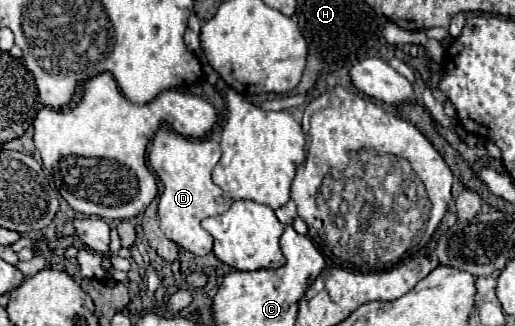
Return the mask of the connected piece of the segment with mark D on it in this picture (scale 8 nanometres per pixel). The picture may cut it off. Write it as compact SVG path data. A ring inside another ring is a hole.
M162 125L156 137L152 139L150 153L148 153L150 167L158 175L162 183L160 203L158 203L158 217L162 233L174 241L178 247L194 255L206 255L212 251L212 235L202 229L202 219L222 215L230 209L232 197L226 195L218 185L212 183L210 173L214 165L220 161L220 145L210 139L186 139Z

